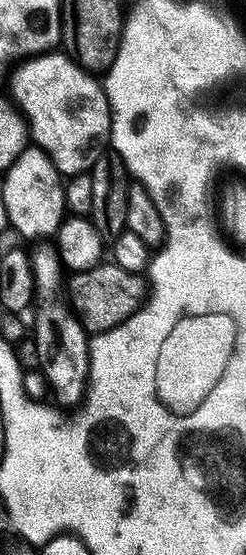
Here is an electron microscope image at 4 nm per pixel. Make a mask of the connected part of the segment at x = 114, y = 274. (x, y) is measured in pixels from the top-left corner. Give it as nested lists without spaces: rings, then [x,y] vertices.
[[[103,262],[94,268],[89,268],[83,272],[75,272],[69,277],[68,288],[70,284],[70,300],[72,311],[87,333],[97,334],[106,332],[109,328],[122,324],[129,316],[135,316],[148,299],[148,280],[141,272],[129,272],[128,270],[120,270],[120,266],[116,266],[112,262]]]

